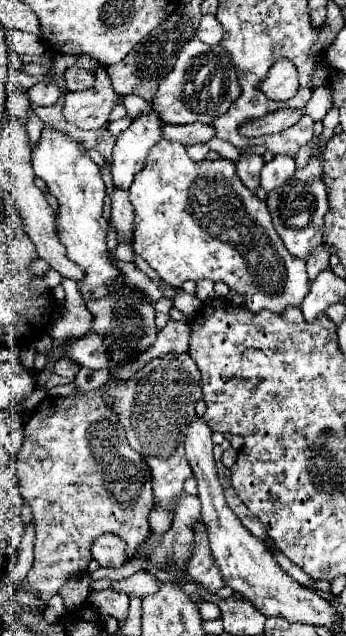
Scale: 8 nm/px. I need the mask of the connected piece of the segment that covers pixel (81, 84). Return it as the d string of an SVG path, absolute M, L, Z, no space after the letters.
M77 64L71 66L71 68L67 68L65 74L63 74L63 78L65 78L65 86L67 86L69 92L87 90L87 88L91 88L93 82L95 82L95 76L93 76L91 72L85 72L85 70L79 68Z

